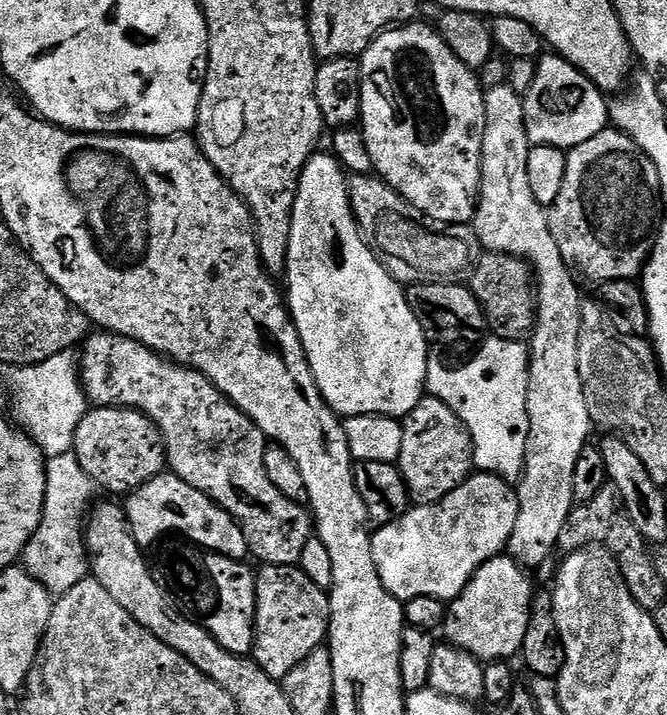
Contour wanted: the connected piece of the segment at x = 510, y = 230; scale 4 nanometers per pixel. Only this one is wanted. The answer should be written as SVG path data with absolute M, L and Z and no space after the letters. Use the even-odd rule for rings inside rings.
M508 83L498 84L485 91L484 109L486 126L482 138L480 198L476 201L476 217L472 219L470 227L475 230L481 249L485 253L512 256L516 260L525 261L530 265L531 275L534 277L536 323L530 335L526 394L526 410L530 418L528 453L524 459L524 475L520 477L516 488L518 522L514 522L514 534L510 534L506 549L507 555L521 568L533 570L532 568L538 567L539 564L546 563L552 551L557 551L562 526L566 526L574 507L574 466L578 466L578 458L589 443L588 435L594 432L594 425L586 406L582 374L578 374L578 334L582 319L579 288L581 285L577 277L572 275L572 271L565 266L562 250L558 250L558 242L554 242L554 234L550 234L546 209L530 194L530 181L526 175L526 158L530 145L526 134L524 97L514 94Z

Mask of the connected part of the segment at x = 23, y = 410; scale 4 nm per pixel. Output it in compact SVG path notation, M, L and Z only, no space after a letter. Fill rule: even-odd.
M69 350L54 354L54 358L29 364L15 374L17 376L16 385L12 388L11 419L28 433L28 438L45 457L51 458L73 451L78 422L82 422L82 418L90 410L84 387L80 384L77 353Z

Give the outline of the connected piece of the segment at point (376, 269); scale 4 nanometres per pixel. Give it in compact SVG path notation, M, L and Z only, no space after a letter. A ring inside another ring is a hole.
M313 154L300 171L290 226L286 307L300 335L320 397L337 416L407 418L426 396L430 342L422 326L418 326L414 310L410 310L405 289L400 289L401 281L393 277L381 257L368 247L356 225L348 197L350 180L346 169L335 156L320 155Z

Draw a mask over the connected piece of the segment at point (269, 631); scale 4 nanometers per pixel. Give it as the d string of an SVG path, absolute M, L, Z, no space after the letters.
M264 564L261 569L256 572L256 637L250 656L270 678L283 681L294 666L327 641L332 601L299 567Z

